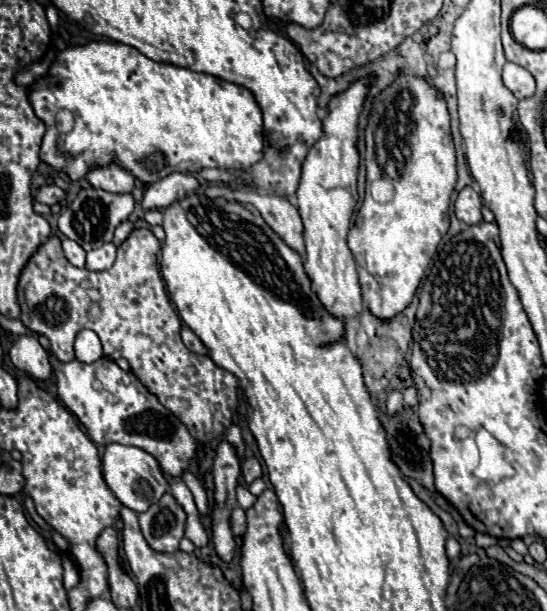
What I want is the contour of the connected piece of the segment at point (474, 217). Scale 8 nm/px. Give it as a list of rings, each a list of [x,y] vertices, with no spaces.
[[[464,187],[458,193],[454,207],[456,207],[456,217],[466,225],[476,225],[482,221],[482,213],[480,213],[482,197],[472,187]]]

